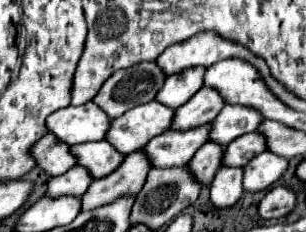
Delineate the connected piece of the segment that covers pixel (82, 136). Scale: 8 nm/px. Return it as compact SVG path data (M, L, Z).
M87 103L87 105L79 105L79 107L69 105L69 107L63 107L63 109L59 109L47 117L47 131L51 135L55 135L57 141L63 141L67 145L101 141L105 137L105 131L109 129L109 121L111 119L95 103Z

